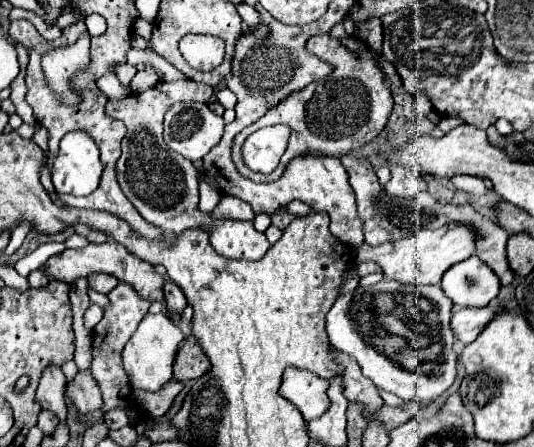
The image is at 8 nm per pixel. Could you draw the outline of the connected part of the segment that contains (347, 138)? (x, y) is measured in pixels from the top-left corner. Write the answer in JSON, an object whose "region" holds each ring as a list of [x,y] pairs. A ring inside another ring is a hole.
{"region":[[[321,34],[307,40],[307,52],[317,54],[317,58],[321,58],[333,68],[333,72],[327,78],[311,82],[303,90],[291,92],[283,104],[269,108],[255,124],[251,124],[235,138],[233,162],[245,178],[251,178],[255,182],[279,180],[281,174],[285,174],[287,164],[297,156],[341,158],[343,154],[357,152],[361,146],[365,146],[375,136],[379,136],[379,132],[383,132],[383,128],[387,126],[389,114],[393,110],[393,98],[389,86],[385,84],[385,76],[379,64],[375,64],[373,60],[373,50],[369,48],[367,42],[355,36],[333,40],[327,34]],[[271,124],[287,124],[289,128],[293,128],[293,136],[289,140],[289,146],[279,166],[271,174],[255,174],[253,170],[247,170],[247,166],[243,166],[241,148],[249,134],[259,130],[261,126],[271,126]]]}

